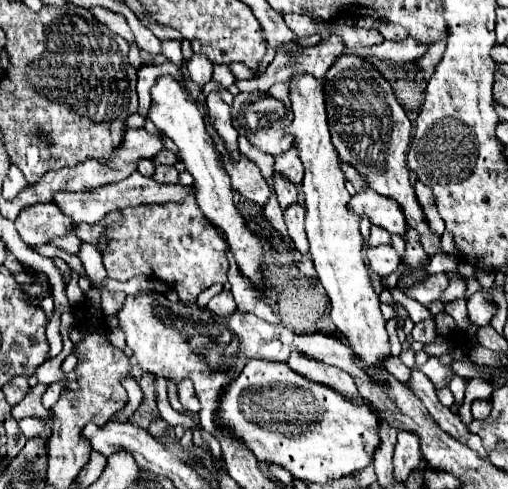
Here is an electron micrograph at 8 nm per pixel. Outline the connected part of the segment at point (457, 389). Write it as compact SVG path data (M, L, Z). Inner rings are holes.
M455 375L449 384L455 399L455 404L460 407L464 402L466 382L462 377Z

